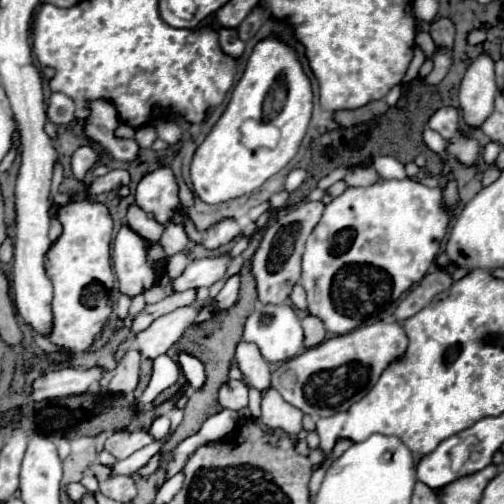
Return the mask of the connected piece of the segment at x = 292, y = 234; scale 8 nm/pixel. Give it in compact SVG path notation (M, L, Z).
M302 202L288 214L280 216L276 222L272 222L262 240L260 246L252 258L252 274L258 284L258 298L264 304L280 304L290 296L292 286L300 278L300 262L302 262L302 252L304 252L304 242L322 218L324 204L322 202Z

